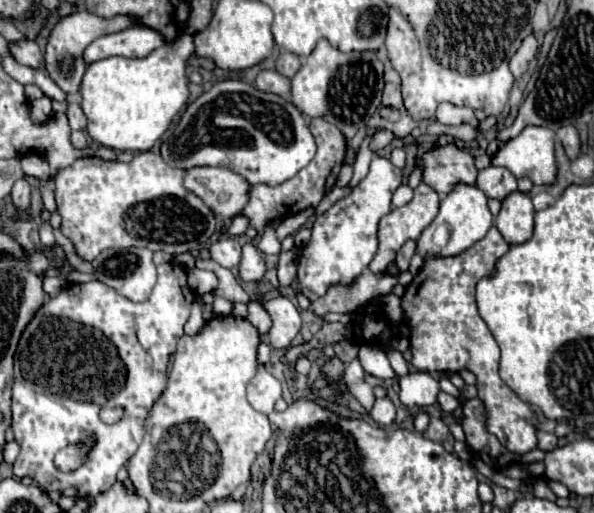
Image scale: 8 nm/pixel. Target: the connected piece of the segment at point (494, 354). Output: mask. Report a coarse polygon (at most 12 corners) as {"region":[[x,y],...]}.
{"region":[[496,225],[426,257],[402,297],[410,363],[476,375],[486,429],[512,453],[538,417],[498,375],[478,281],[510,245]]}

